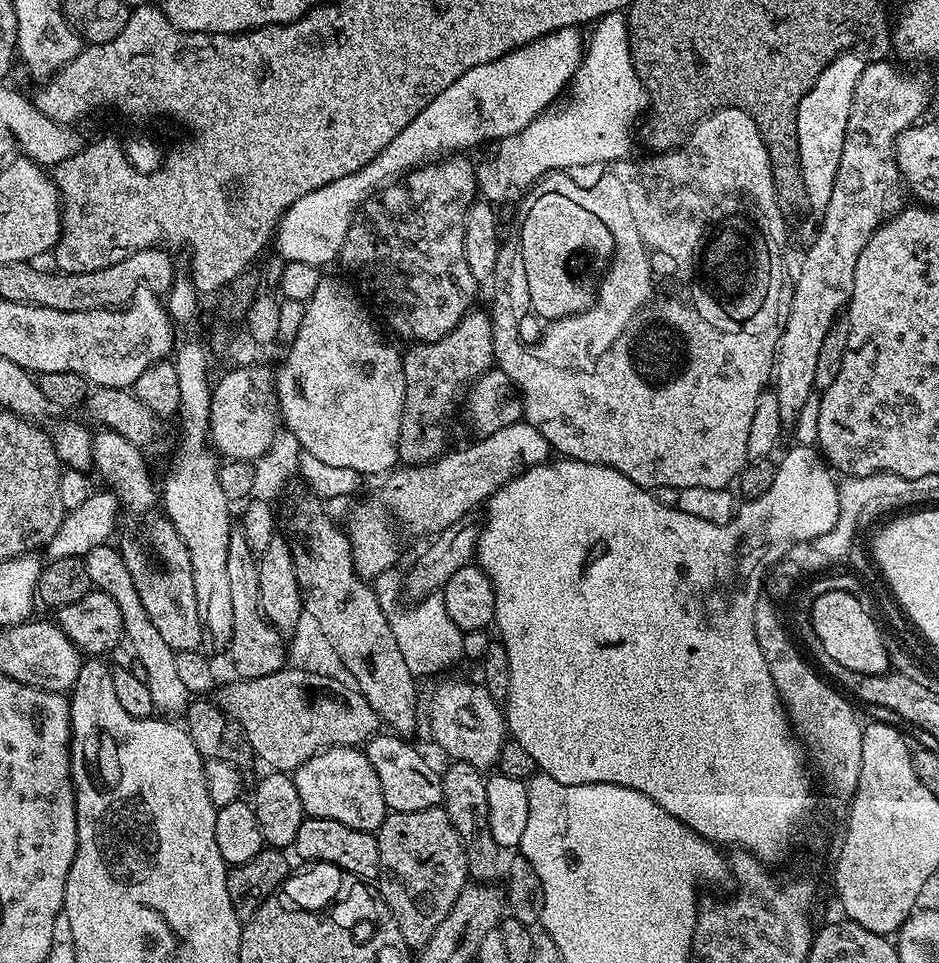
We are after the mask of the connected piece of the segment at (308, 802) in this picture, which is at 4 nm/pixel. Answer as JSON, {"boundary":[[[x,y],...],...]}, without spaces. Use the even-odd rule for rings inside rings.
{"boundary":[[[359,747],[325,748],[297,768],[294,779],[298,798],[302,798],[302,806],[309,817],[342,822],[342,826],[374,834],[390,811],[382,798],[382,782],[378,782],[374,766],[370,766],[367,754]]]}

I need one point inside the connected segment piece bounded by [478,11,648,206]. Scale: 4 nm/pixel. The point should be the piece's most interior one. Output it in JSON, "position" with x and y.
{"position":[607,94]}

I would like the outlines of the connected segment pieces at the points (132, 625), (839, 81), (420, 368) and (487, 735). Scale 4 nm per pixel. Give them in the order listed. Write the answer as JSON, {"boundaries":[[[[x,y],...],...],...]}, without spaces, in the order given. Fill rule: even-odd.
{"boundaries":[[[[111,543],[102,544],[94,550],[90,550],[83,558],[88,575],[88,583],[93,589],[104,592],[114,602],[118,602],[118,610],[122,610],[124,619],[123,639],[128,640],[132,647],[134,660],[142,664],[146,670],[146,686],[150,690],[150,698],[154,698],[156,712],[160,714],[172,714],[168,712],[183,713],[190,703],[190,694],[186,686],[181,682],[174,663],[176,652],[158,634],[154,624],[150,622],[146,610],[142,610],[142,602],[138,598],[138,592],[134,590],[133,579],[126,570],[126,564],[119,551]]],[[[855,51],[845,52],[830,62],[830,66],[818,74],[818,82],[814,82],[798,106],[796,125],[800,169],[816,208],[826,208],[830,202],[830,190],[834,190],[834,178],[838,178],[838,162],[842,162],[842,142],[846,138],[850,106],[854,102],[854,86],[858,86],[858,78],[866,63],[865,57],[856,55]]],[[[487,311],[467,312],[446,338],[425,344],[413,343],[403,349],[402,355],[406,398],[398,434],[398,460],[404,466],[428,464],[443,456],[449,447],[448,428],[444,423],[455,414],[459,404],[461,407],[476,379],[493,367],[496,355],[492,317]]],[[[452,680],[449,684],[442,685],[432,696],[428,724],[432,727],[432,736],[436,739],[437,746],[449,756],[449,761],[461,760],[484,772],[499,763],[508,731],[501,705],[490,698],[483,683],[475,683]]]]}

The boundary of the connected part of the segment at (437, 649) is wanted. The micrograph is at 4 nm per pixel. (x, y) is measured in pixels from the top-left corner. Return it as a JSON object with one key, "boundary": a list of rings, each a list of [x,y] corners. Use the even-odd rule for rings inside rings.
{"boundary":[[[389,570],[374,577],[376,597],[380,599],[382,607],[391,610],[388,612],[388,621],[394,630],[398,651],[401,652],[402,659],[406,661],[410,674],[417,678],[436,676],[439,672],[444,672],[465,659],[463,652],[465,633],[461,632],[458,626],[454,626],[450,613],[446,610],[444,597],[440,594],[429,594],[412,602],[416,604],[410,605],[409,608],[393,610],[392,607],[400,596],[400,588],[402,592],[402,576],[400,580],[398,573],[399,571]]]}

